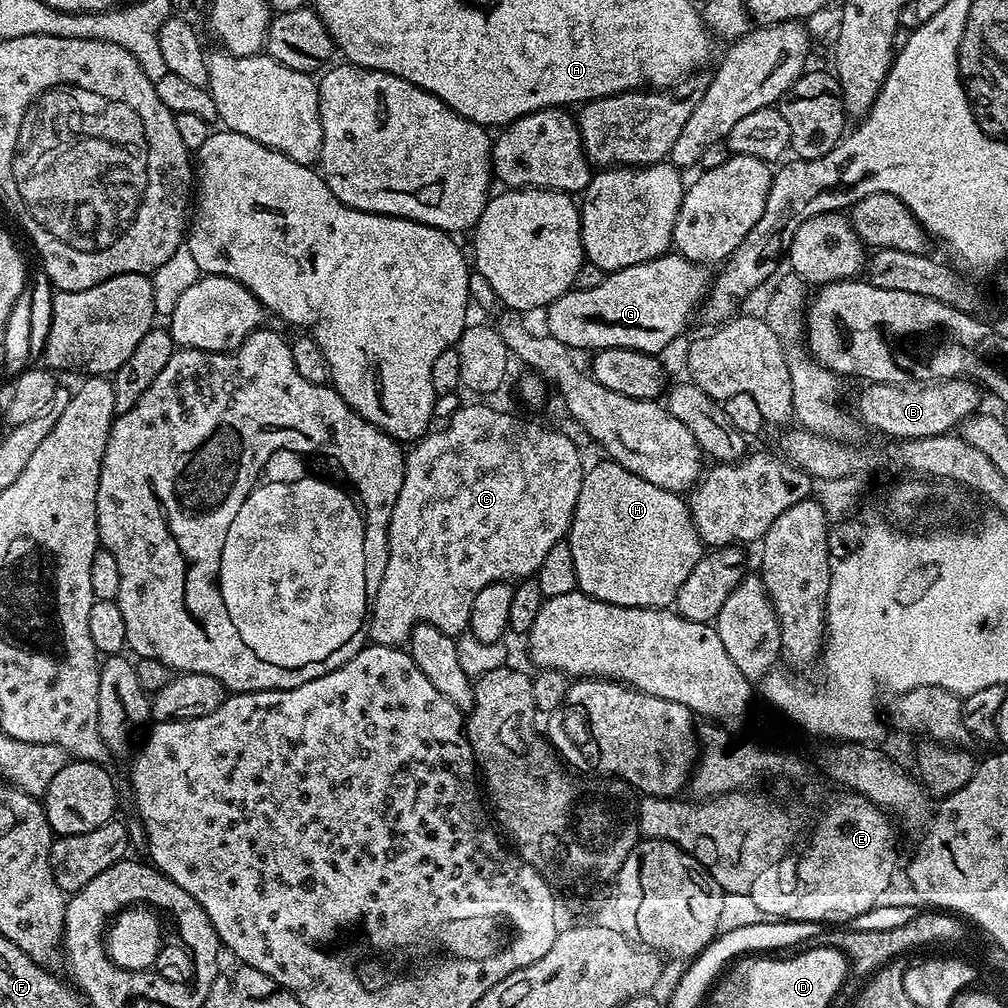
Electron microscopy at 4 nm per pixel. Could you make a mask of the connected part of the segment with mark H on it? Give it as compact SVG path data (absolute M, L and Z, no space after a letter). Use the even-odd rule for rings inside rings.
M601 460L601 464L593 468L591 465L584 473L582 490L578 490L578 502L566 537L570 554L574 554L577 589L614 606L668 608L675 605L682 582L690 578L690 570L694 570L702 555L702 541L692 521L687 499L646 482L615 460Z

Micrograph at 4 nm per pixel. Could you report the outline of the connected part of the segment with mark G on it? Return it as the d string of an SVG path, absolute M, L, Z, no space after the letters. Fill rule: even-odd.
M665 254L642 262L638 266L626 266L617 272L610 272L605 275L603 282L594 286L594 290L586 290L585 288L573 287L571 292L559 296L553 304L549 304L546 309L548 315L548 328L546 328L547 335L558 338L558 342L562 342L566 346L583 350L583 348L592 348L591 350L599 350L602 348L637 348L640 352L650 352L653 354L660 354L663 348L668 348L684 331L688 328L688 323L692 320L692 315L697 315L698 309L703 305L710 287L709 269L702 264L695 264L692 260L687 260L685 256L679 254Z

